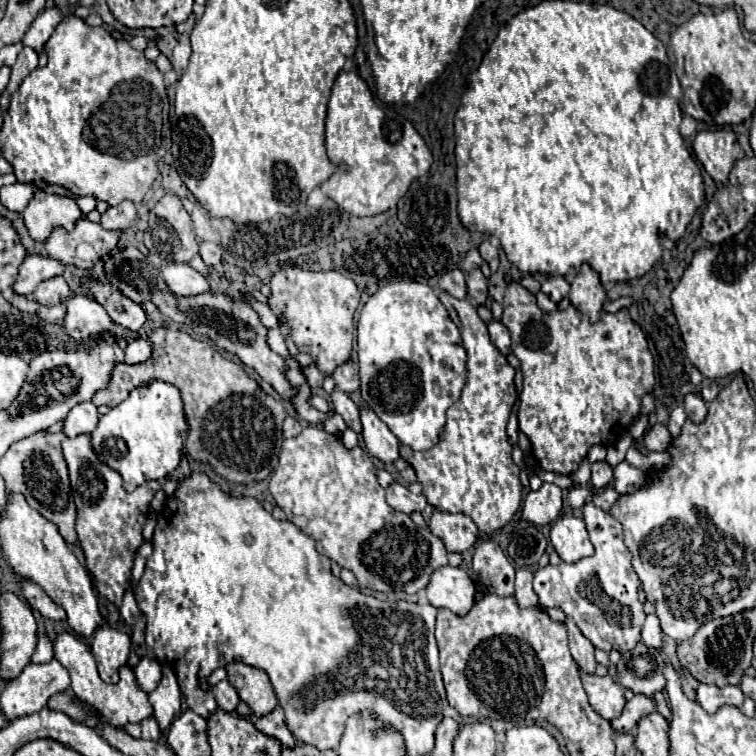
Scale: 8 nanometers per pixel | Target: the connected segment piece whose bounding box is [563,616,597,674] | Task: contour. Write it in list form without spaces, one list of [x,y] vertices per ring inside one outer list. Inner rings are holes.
[[[567,616],[565,622],[567,626],[567,632],[569,632],[569,650],[571,650],[571,656],[573,660],[587,672],[587,674],[593,674],[595,672],[595,658],[593,658],[593,644],[581,634],[581,630],[575,626],[575,622]]]

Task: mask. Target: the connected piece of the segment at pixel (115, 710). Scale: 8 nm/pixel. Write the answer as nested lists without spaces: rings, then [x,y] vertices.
[[[59,632],[57,638],[53,640],[53,658],[59,660],[71,676],[71,690],[75,692],[75,696],[79,696],[81,700],[89,702],[95,710],[99,710],[113,726],[123,728],[127,722],[141,722],[147,716],[153,714],[153,708],[147,700],[147,694],[137,686],[135,674],[129,666],[123,666],[119,670],[119,682],[117,684],[105,684],[99,674],[97,674],[97,666],[95,666],[95,658],[89,650],[89,646],[75,634],[71,632]]]

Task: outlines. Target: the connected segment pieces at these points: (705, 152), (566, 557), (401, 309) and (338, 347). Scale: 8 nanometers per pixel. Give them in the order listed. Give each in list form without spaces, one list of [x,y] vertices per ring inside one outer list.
[[[703,130],[693,140],[693,152],[715,182],[727,182],[733,164],[745,156],[731,130]]]
[[[575,516],[557,518],[551,528],[551,544],[559,554],[559,558],[567,564],[593,556],[593,544],[589,542],[583,518]]]
[[[389,282],[383,288],[379,288],[363,306],[359,322],[357,322],[357,356],[359,356],[359,378],[361,378],[361,396],[365,400],[365,404],[389,426],[389,430],[409,448],[413,450],[429,450],[433,448],[433,444],[439,442],[439,434],[441,428],[445,426],[445,410],[457,402],[457,396],[461,396],[461,388],[465,386],[465,376],[467,376],[467,354],[461,342],[461,334],[457,330],[457,326],[453,324],[447,308],[439,302],[437,294],[433,292],[431,286],[421,284],[421,282]]]
[[[283,266],[271,276],[269,286],[271,294],[267,296],[267,304],[279,324],[285,318],[291,330],[291,340],[297,344],[299,352],[309,354],[323,376],[331,376],[333,370],[351,356],[353,316],[361,298],[357,284],[333,270],[309,272],[299,266]]]

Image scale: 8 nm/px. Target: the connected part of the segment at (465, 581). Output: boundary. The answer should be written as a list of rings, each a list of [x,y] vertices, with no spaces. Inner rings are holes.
[[[441,566],[433,572],[427,586],[427,598],[435,608],[447,608],[457,616],[465,616],[473,608],[477,588],[463,568]]]

